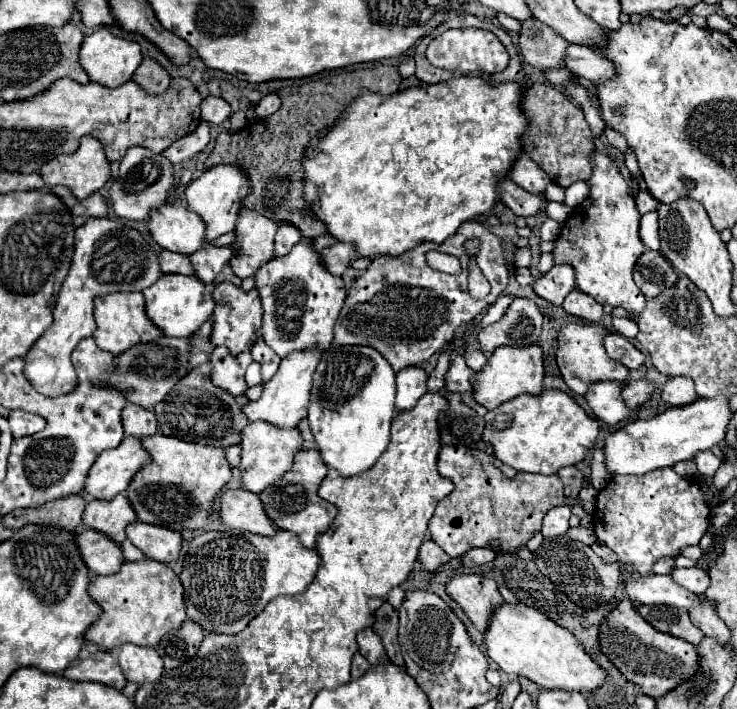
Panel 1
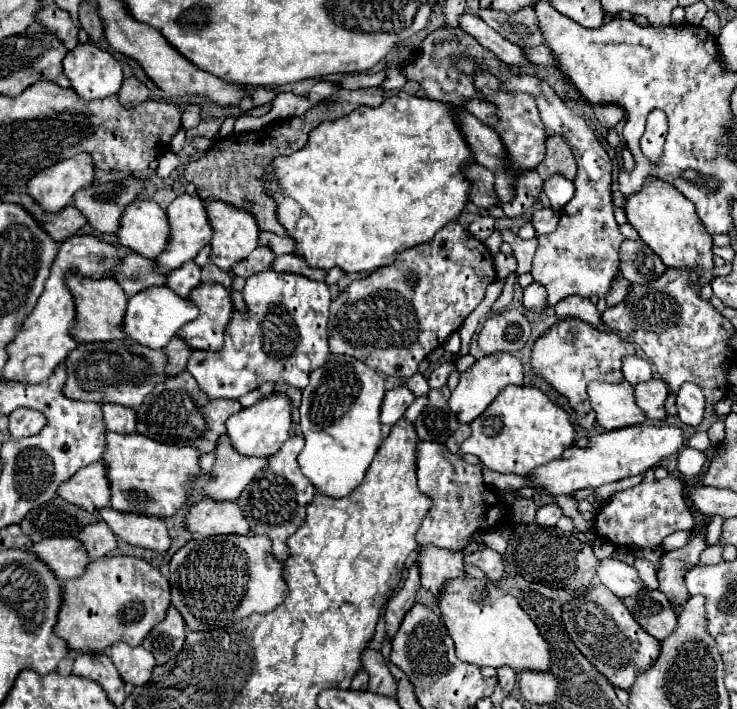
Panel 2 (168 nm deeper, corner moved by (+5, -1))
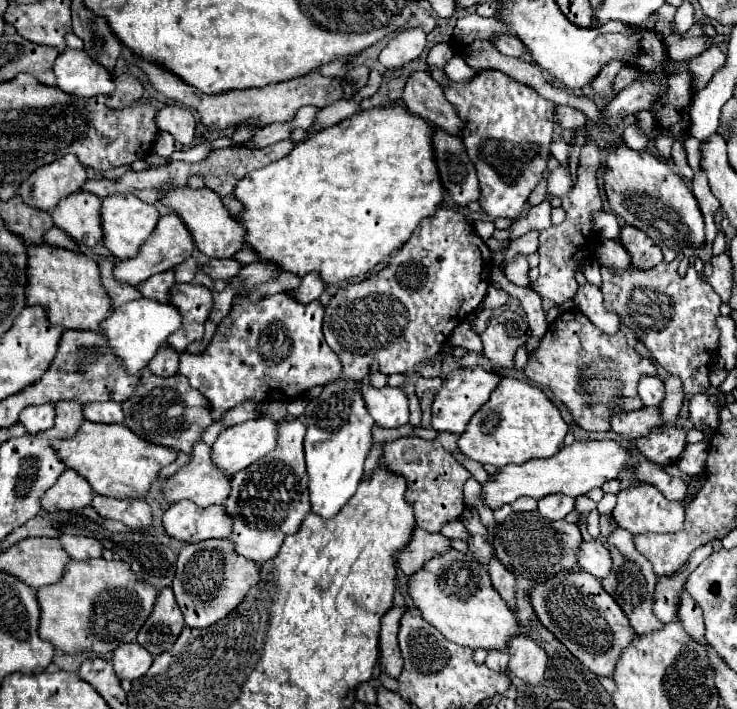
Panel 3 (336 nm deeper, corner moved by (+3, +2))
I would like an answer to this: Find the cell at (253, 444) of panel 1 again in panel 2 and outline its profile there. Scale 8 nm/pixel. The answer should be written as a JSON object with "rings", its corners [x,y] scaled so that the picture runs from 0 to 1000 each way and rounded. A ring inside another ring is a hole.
{"rings":[[[301,612],[293,629],[293,657],[285,666],[288,677],[277,685],[277,697],[288,705],[318,708],[361,654],[361,643],[326,643],[326,638],[309,626],[309,612]]]}

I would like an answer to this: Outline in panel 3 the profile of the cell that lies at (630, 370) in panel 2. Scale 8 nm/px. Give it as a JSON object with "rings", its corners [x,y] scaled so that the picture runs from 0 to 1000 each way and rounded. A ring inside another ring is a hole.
{"rings":[[[871,532],[866,540],[866,554],[874,571],[896,571],[901,560],[901,540],[893,532]]]}

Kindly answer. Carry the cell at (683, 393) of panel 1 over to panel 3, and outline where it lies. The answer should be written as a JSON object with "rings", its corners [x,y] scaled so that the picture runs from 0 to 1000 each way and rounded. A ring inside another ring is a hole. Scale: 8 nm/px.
{"rings":[[[947,554],[936,566],[936,591],[942,594],[944,602],[963,602],[974,605],[977,602],[977,585],[974,577],[961,566],[958,554]]]}

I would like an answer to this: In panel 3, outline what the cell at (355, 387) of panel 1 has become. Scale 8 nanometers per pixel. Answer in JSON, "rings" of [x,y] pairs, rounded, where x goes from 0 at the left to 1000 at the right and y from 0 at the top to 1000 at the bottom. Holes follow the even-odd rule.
{"rings":[[[467,532],[442,543],[434,560],[418,568],[412,583],[412,597],[418,602],[412,636],[418,659],[421,712],[423,721],[437,732],[453,729],[483,695],[483,687],[494,667],[494,650],[505,633],[507,591],[497,580],[486,543],[486,537]]]}

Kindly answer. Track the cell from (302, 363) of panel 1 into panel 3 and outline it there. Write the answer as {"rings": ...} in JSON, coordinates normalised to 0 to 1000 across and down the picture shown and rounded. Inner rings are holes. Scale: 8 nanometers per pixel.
{"rings":[[[345,591],[304,605],[285,633],[290,659],[296,659],[307,673],[315,676],[326,661],[334,661],[336,656],[364,642],[374,630],[374,608],[377,608],[377,597],[369,591]]]}

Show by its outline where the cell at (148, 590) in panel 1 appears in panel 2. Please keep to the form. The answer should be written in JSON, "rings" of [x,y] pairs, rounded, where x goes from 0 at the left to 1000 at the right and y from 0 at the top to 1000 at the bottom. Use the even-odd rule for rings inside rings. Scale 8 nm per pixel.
{"rings":[[[155,784],[125,790],[109,815],[87,824],[87,852],[79,866],[76,894],[100,917],[138,920],[155,906],[190,911],[201,891],[223,874],[231,858],[228,815],[193,787]]]}

